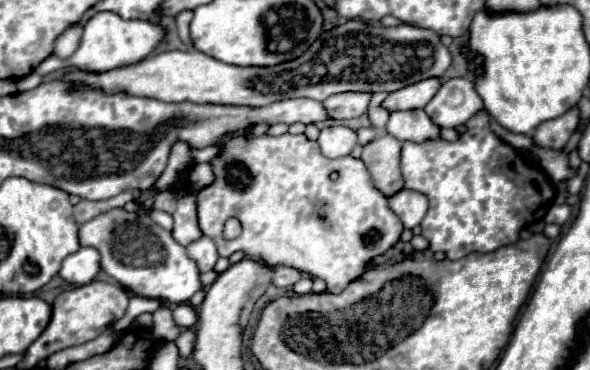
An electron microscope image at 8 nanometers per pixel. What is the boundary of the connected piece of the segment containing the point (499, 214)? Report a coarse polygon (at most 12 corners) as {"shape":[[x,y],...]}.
{"shape":[[479,110],[403,142],[405,188],[449,260],[515,244],[555,188]]}

